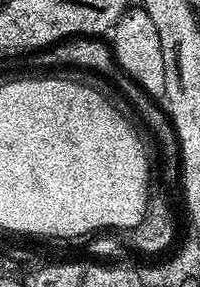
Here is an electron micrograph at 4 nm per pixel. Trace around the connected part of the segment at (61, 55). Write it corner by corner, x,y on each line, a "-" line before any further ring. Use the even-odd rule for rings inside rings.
74,35
64,42
54,43
42,51
36,51
32,58
34,58
34,64
39,68
55,68
55,70
79,68
97,73
111,80
116,88
133,104
138,119
143,120
155,136
161,152
161,174
164,180
176,183
180,179
180,154
178,152
177,136
168,115
151,94
147,93
137,82
131,80
123,70
119,69
113,56
112,47
104,39
97,36

